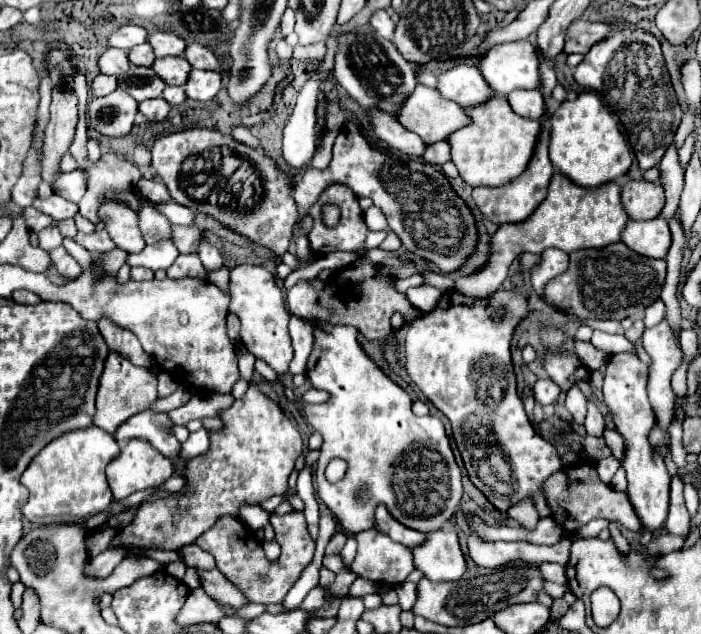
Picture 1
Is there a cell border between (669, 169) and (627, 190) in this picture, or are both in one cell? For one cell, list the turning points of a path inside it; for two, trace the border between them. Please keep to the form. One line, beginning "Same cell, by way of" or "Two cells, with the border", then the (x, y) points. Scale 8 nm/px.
Two cells, with the border (659, 182), (663, 185), (665, 191), (665, 205), (662, 209), (662, 212), (660, 213), (660, 216)

